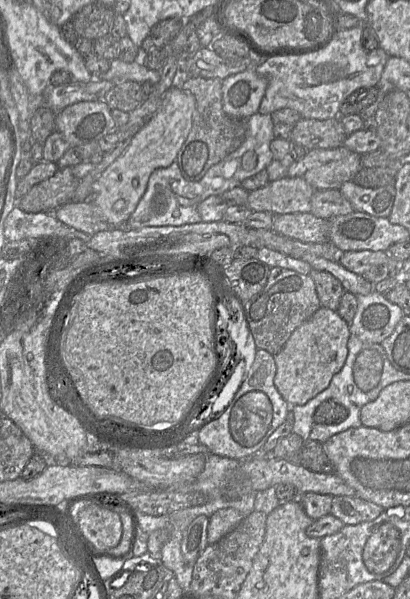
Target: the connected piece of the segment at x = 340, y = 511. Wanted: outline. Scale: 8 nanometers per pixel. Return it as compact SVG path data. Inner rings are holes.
M333 496L330 514L345 525L376 519L385 509L357 496Z

